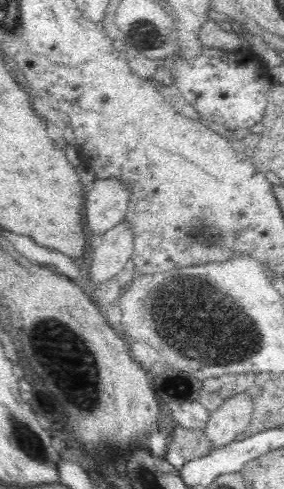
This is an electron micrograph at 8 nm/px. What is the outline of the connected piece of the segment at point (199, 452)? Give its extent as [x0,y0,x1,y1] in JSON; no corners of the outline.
[164,425,212,469]

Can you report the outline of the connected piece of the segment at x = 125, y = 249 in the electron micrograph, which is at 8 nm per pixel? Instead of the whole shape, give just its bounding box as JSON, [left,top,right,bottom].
[87,222,134,286]

